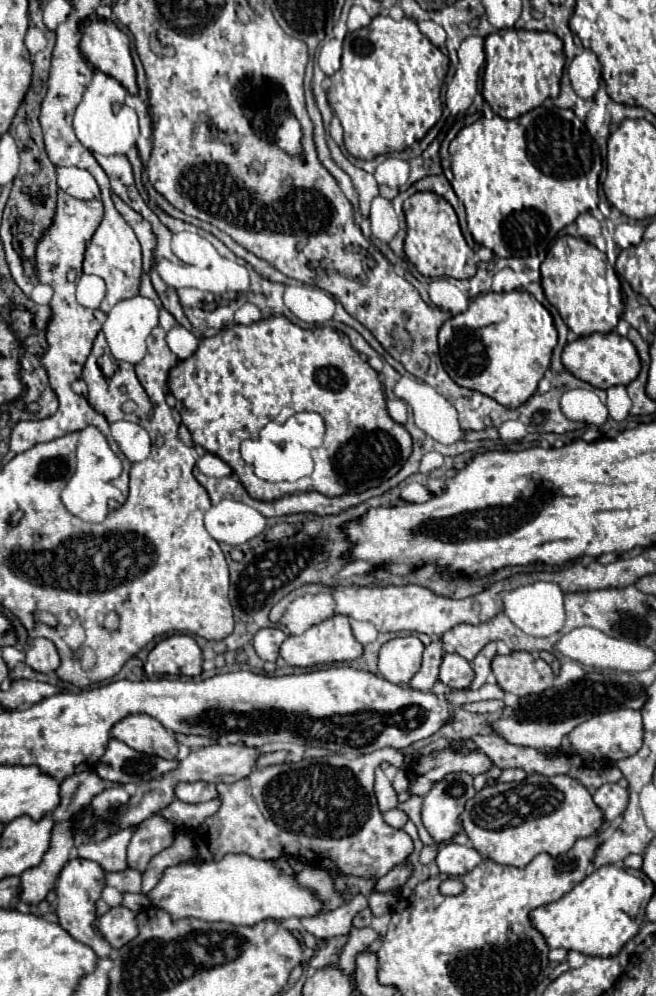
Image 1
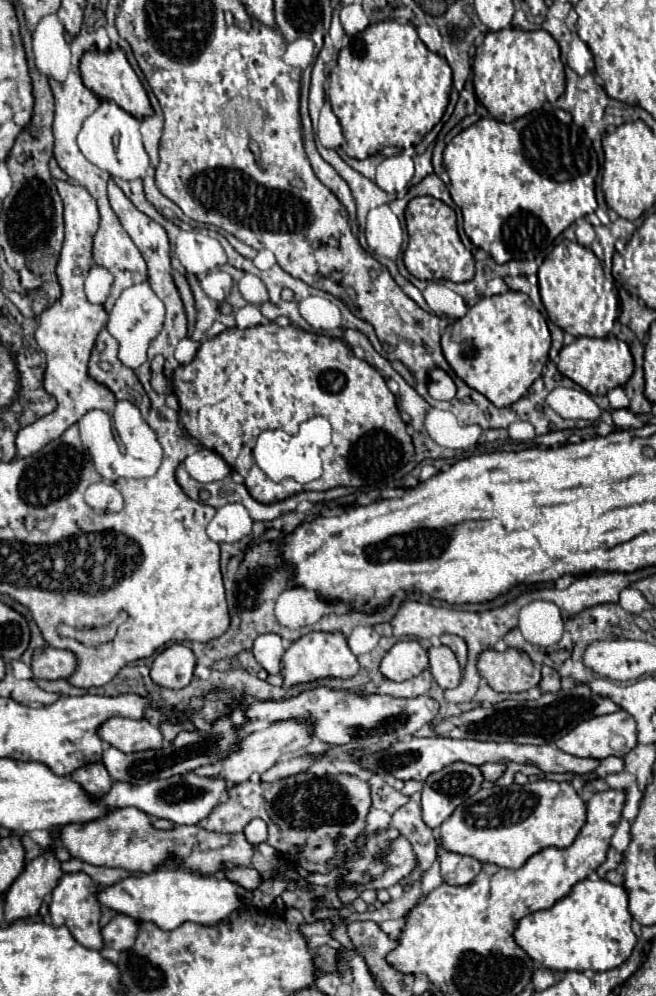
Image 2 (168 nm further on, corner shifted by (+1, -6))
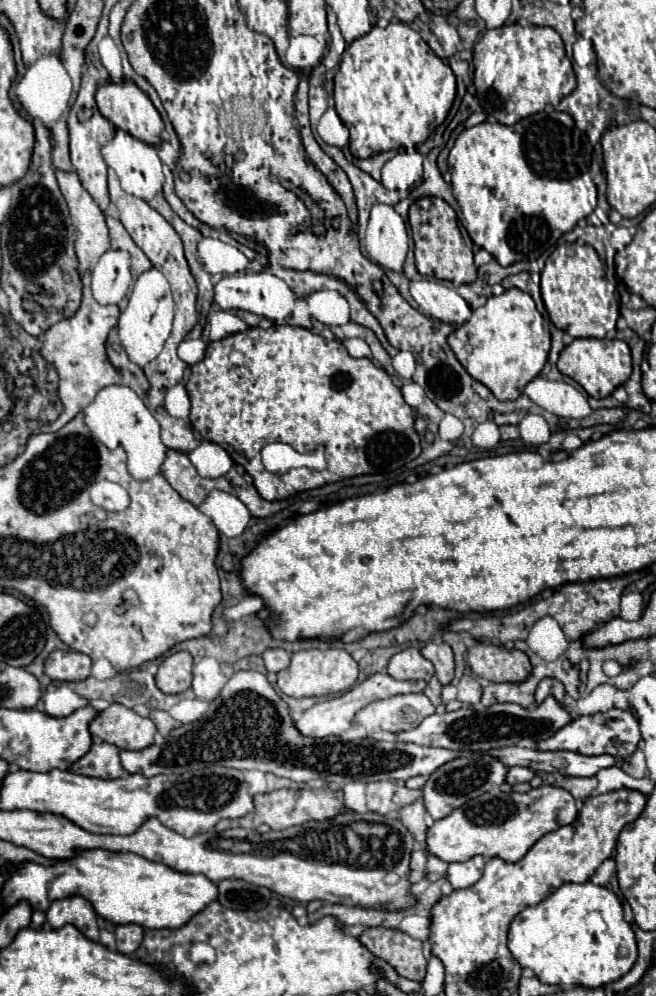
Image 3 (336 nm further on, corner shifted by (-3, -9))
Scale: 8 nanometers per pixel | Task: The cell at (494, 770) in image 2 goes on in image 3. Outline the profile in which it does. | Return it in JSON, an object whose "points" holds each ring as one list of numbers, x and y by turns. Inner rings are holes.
{"points":[[509,767,507,771,507,783,515,785,519,781,529,781,533,777,533,771,527,767]]}

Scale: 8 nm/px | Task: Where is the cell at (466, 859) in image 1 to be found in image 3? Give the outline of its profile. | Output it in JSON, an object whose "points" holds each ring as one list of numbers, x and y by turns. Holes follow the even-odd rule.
{"points":[[481,855,473,857,469,861,463,861,463,863,449,863,447,881,451,883,453,889,473,887,481,879,483,867,485,867,485,857,481,857]]}

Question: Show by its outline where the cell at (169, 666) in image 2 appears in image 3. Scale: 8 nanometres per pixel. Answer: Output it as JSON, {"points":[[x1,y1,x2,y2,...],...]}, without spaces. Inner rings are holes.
{"points":[[177,651,169,655,155,675,157,687,163,693,181,693,191,687,191,669,193,669,193,657,187,651]]}

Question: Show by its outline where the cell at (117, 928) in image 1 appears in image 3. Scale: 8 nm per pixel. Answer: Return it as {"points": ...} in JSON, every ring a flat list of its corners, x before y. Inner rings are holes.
{"points":[[117,925,115,929,115,941,117,941,117,951,123,955,131,955,143,939,143,927,141,925]]}

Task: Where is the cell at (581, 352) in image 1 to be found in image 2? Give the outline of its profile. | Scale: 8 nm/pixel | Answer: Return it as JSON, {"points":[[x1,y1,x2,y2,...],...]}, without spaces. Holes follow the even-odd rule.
{"points":[[581,336,575,338,573,344,561,348,557,368,563,376,571,378,589,394,607,394,611,388,623,386,629,380,629,376,633,374,633,356,629,352,629,346,617,336,605,336,605,338]]}

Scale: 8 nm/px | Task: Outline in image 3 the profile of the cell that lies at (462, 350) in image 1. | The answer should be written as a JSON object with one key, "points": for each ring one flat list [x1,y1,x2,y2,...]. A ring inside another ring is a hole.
{"points":[[507,289,499,297,489,297,483,307,473,311,467,323,447,337,447,341,465,371,475,381,483,383,499,401,521,397,525,385,545,367,551,349,551,335,543,327,543,317,531,295,521,289]]}

